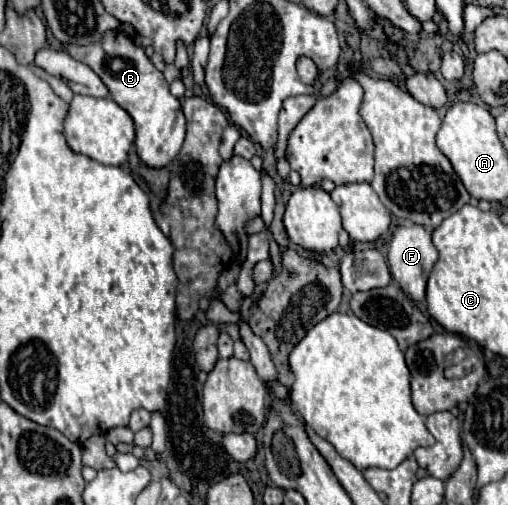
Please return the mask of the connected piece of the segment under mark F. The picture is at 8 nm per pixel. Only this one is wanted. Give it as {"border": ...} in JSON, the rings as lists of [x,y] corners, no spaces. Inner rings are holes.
{"border":[[[399,224],[395,226],[391,240],[389,240],[389,250],[387,250],[387,260],[389,260],[389,270],[395,282],[401,286],[403,292],[407,292],[415,302],[425,300],[425,288],[427,288],[427,278],[437,262],[439,252],[431,242],[431,232],[425,230],[421,224]]]}

